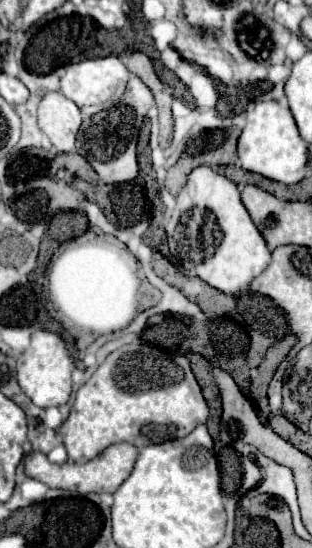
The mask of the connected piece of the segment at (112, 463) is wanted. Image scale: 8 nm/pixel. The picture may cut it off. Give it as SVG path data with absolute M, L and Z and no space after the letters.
M130 443L110 445L106 451L102 451L102 455L98 455L92 461L82 463L82 465L74 463L74 461L54 465L46 459L44 453L34 451L34 453L26 455L26 459L24 459L24 473L26 473L26 477L42 481L44 485L48 485L52 489L78 491L80 495L86 495L86 493L114 493L126 481L126 475L130 475L136 457L138 457L138 449Z

